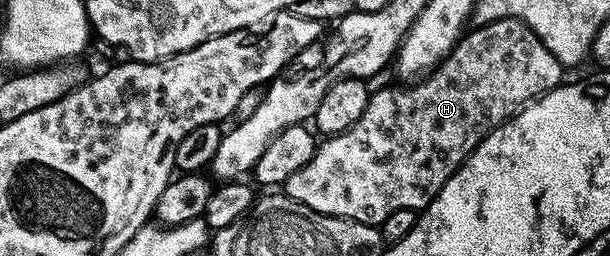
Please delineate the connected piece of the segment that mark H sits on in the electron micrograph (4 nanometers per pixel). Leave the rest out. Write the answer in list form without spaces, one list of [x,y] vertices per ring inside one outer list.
[[[502,19],[468,30],[434,71],[410,85],[388,85],[369,95],[365,113],[340,135],[328,135],[316,146],[311,160],[285,184],[286,198],[309,205],[311,211],[372,225],[382,225],[397,209],[418,212],[428,207],[449,177],[495,127],[507,122],[519,108],[564,82],[565,68],[520,21]]]

